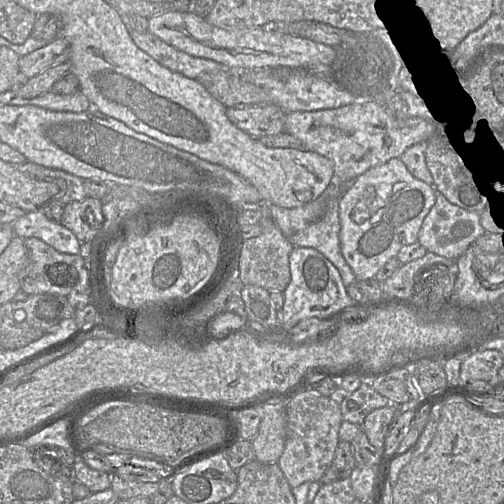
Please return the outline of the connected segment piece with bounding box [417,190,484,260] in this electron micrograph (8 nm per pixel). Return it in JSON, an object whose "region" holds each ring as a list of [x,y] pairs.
{"region":[[[436,190],[436,201],[424,218],[418,233],[418,240],[427,252],[431,252],[450,260],[459,258],[466,249],[483,233],[478,214],[471,214],[451,204]]]}

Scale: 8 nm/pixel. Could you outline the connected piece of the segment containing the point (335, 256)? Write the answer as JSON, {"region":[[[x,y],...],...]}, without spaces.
{"region":[[[354,180],[341,185],[342,193],[330,202],[321,219],[309,224],[291,237],[287,237],[294,247],[310,247],[323,254],[338,269],[346,287],[357,285],[357,279],[340,248],[339,202],[344,194],[344,187],[349,189],[353,182]]]}

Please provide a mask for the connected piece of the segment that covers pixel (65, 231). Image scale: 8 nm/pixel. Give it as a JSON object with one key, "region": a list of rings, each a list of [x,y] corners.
{"region":[[[40,210],[26,212],[11,225],[14,234],[21,238],[38,238],[61,253],[80,253],[81,242],[75,234],[60,222],[48,219]]]}

